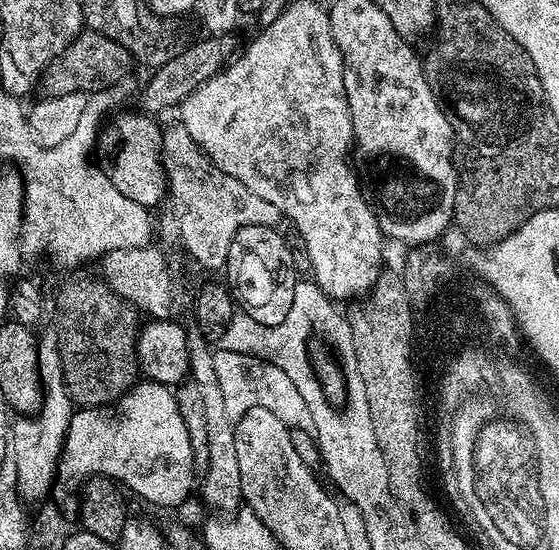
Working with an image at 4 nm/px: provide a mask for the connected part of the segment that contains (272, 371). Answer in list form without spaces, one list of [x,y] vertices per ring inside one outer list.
[[[223,349],[216,350],[214,354],[214,366],[220,381],[221,395],[224,396],[225,411],[231,421],[239,421],[254,407],[264,407],[290,430],[314,430],[315,424],[309,405],[283,369],[279,369],[272,361],[254,355]]]

